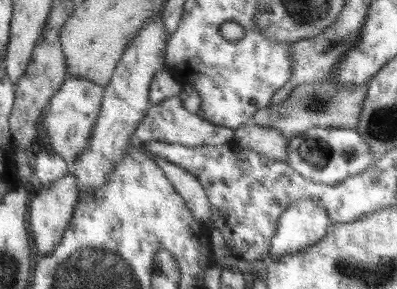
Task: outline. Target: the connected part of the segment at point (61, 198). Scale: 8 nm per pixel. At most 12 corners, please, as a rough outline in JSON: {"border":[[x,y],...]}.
{"border":[[68,172],[32,199],[30,229],[46,256],[81,200]]}

